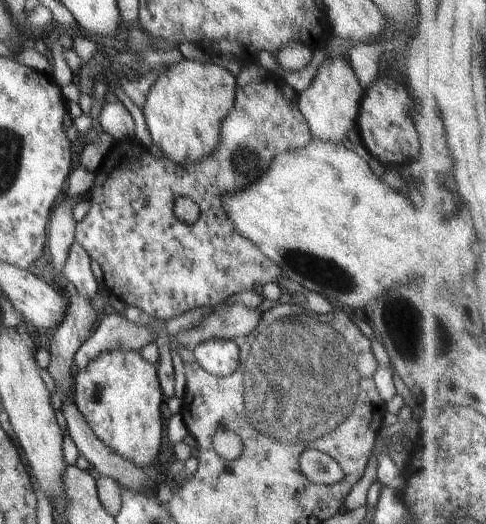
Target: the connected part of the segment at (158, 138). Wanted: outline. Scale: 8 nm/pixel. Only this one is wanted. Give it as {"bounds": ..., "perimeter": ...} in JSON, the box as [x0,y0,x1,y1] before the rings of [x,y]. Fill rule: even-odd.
{"bounds":[142,58,237,165],"perimeter":[[[185,58],[182,62],[171,65],[166,73],[154,81],[142,108],[153,144],[162,150],[166,159],[176,165],[190,165],[204,157],[209,157],[219,147],[221,124],[234,106],[237,86],[235,76],[214,63],[200,63]]]}

